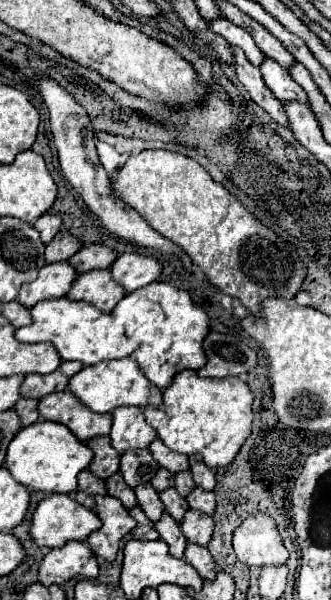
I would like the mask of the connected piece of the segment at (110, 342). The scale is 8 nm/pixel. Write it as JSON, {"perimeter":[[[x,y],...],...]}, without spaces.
{"perimeter":[[[50,298],[38,302],[32,310],[34,324],[18,328],[16,338],[20,342],[50,342],[60,352],[62,360],[78,360],[84,366],[92,366],[98,362],[108,362],[116,358],[132,356],[138,348],[138,342],[130,340],[124,330],[114,322],[112,314],[98,310],[86,302],[74,302],[68,298]]]}

